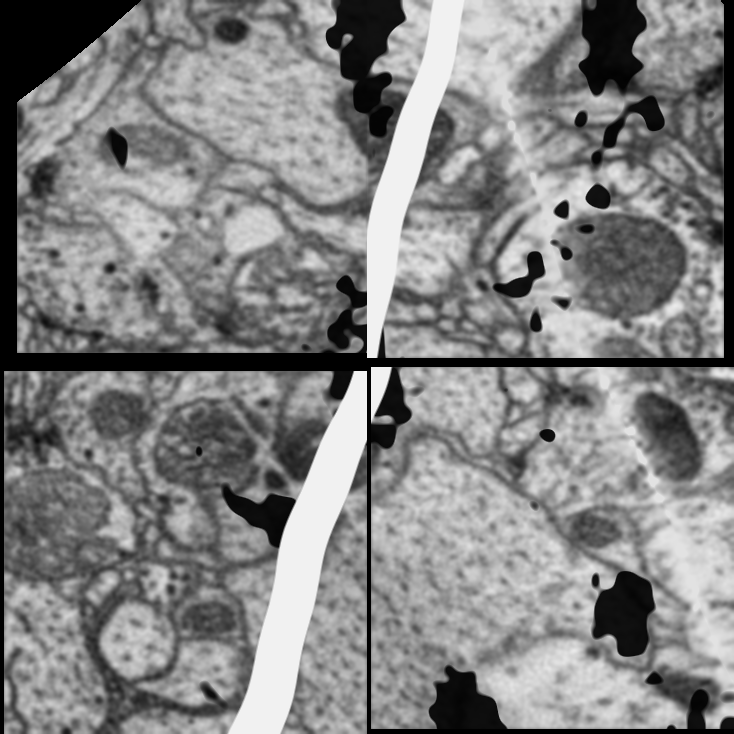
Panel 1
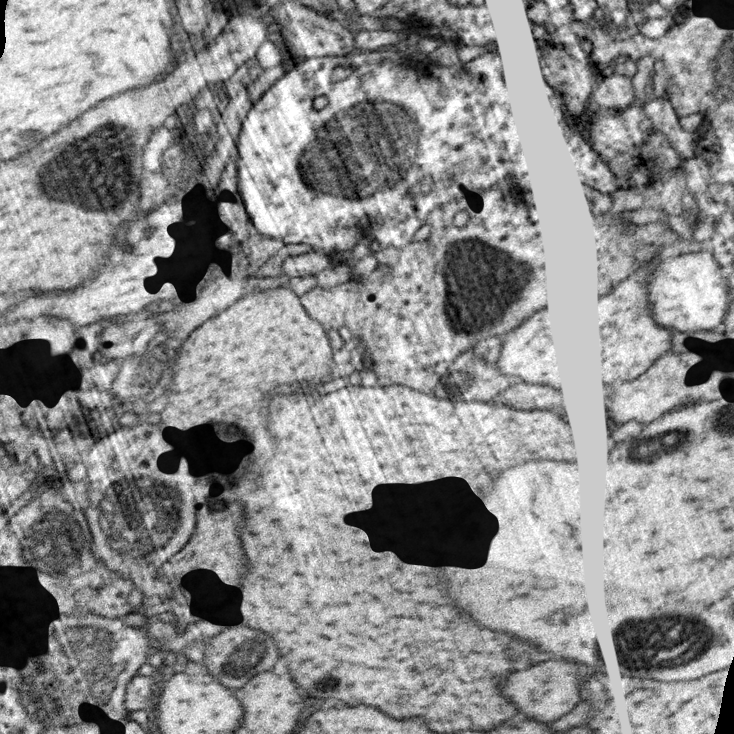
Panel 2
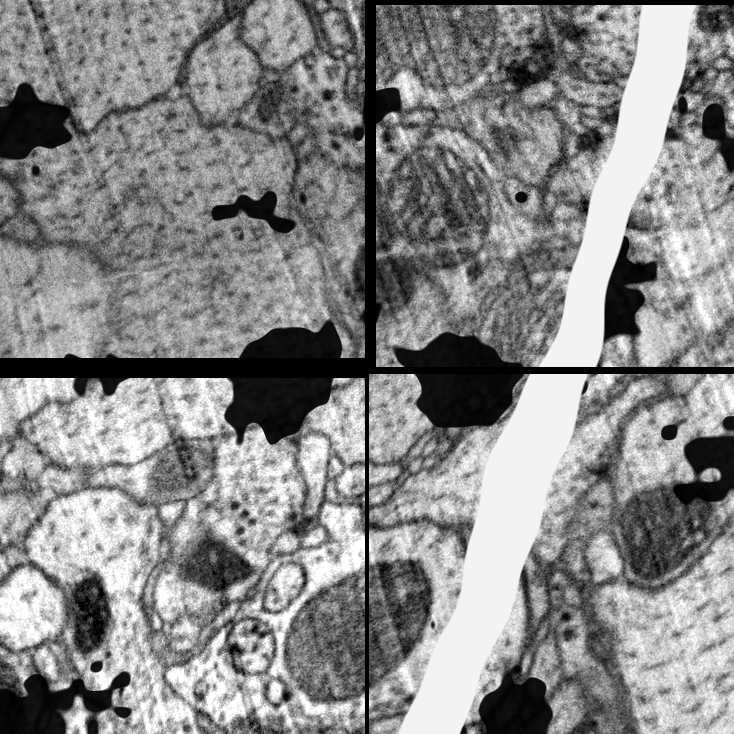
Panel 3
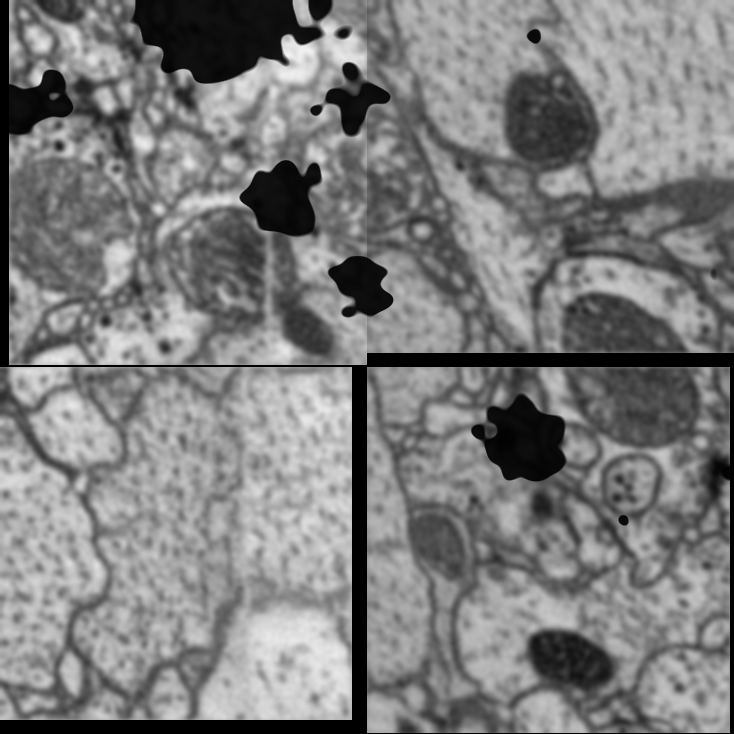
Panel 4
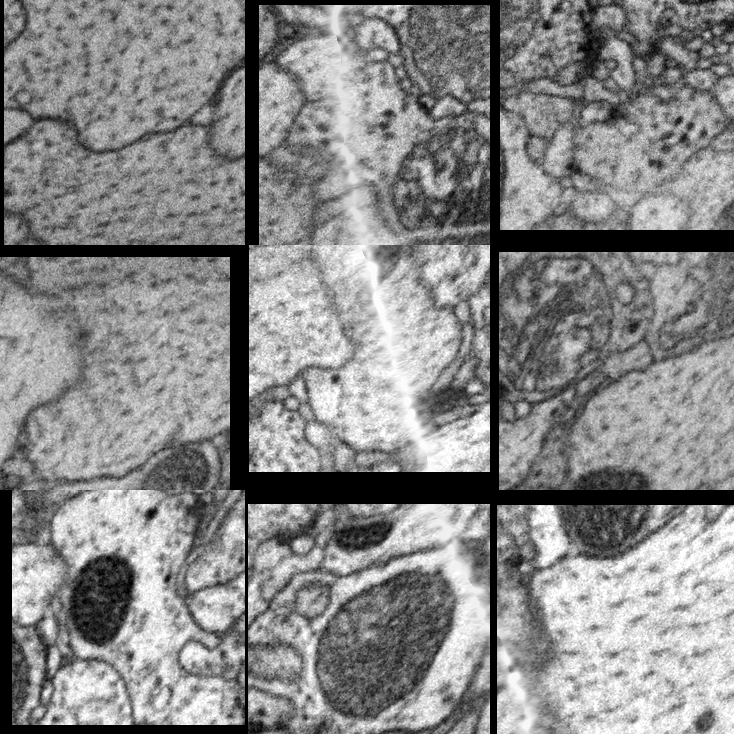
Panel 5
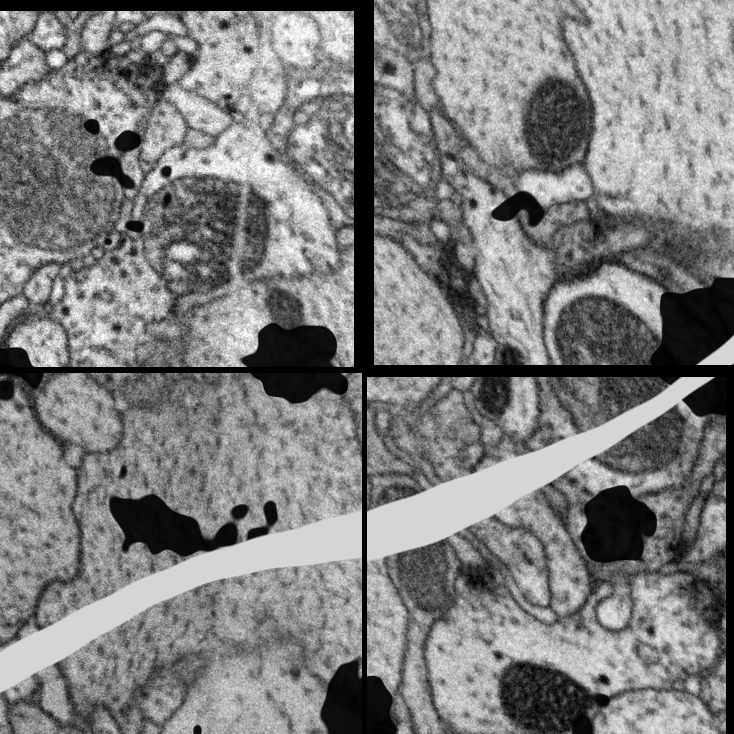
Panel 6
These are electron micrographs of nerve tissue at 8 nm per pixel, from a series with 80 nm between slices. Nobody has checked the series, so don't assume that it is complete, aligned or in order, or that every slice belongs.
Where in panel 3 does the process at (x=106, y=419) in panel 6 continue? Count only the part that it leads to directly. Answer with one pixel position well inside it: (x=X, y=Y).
(x=222, y=72)

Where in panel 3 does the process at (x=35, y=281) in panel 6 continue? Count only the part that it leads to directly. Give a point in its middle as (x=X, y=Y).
(x=336, y=30)

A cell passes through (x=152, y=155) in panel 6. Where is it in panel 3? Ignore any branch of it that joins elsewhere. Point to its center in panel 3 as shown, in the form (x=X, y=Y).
(x=522, y=141)

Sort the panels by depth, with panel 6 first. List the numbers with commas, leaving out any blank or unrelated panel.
6, 5, 4, 3, 1, 2

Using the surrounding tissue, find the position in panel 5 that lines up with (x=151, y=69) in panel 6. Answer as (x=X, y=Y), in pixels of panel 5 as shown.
(x=596, y=86)

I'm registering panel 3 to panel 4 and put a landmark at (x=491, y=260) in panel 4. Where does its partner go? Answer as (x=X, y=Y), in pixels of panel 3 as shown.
(x=451, y=477)

